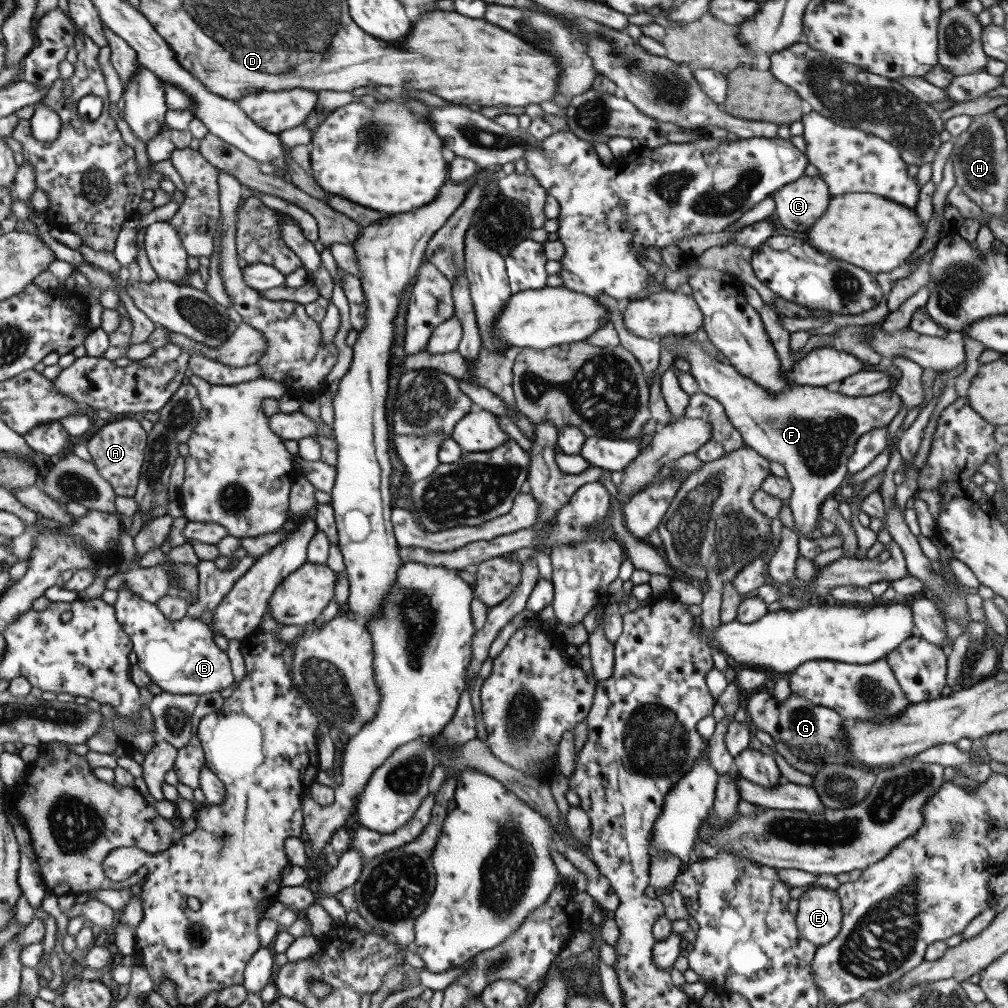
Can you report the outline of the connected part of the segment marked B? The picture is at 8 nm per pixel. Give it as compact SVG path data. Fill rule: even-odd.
M119 587L117 599L112 605L114 616L119 626L129 637L136 664L147 674L151 683L157 685L162 692L170 694L201 694L218 692L231 687L234 682L230 662L226 652L213 643L212 633L206 623L185 615L181 620L167 620L154 604L141 599L127 587Z

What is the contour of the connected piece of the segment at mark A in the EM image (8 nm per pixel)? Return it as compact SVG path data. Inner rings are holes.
M132 418L105 422L98 428L89 440L86 448L91 455L92 463L97 472L111 485L117 496L133 496L138 483L139 471L143 462L146 433L138 421Z

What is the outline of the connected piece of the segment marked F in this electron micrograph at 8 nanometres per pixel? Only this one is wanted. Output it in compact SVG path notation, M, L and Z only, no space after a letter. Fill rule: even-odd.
M689 334L676 335L678 338L675 338L675 345L671 350L677 352L677 355L690 365L688 373L693 376L697 383L697 392L705 393L721 404L726 417L733 428L741 435L744 444L752 448L759 456L784 466L786 479L792 486L785 511L789 514L789 520L797 529L796 532L799 536L809 539L811 532L818 528L821 503L828 496L836 494L839 487L846 482L849 473L846 462L857 439L867 431L887 426L901 408L900 399L891 390L881 391L869 396L850 397L838 393L834 389L831 391L831 387L807 385L788 386L786 390L772 393L740 375L727 362L721 362L705 355L699 347L699 342L692 340Z

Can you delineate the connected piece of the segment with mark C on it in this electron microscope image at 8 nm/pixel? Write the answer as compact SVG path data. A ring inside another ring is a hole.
M800 176L769 195L775 203L774 215L783 228L807 232L826 210L831 198L828 185L816 176Z

